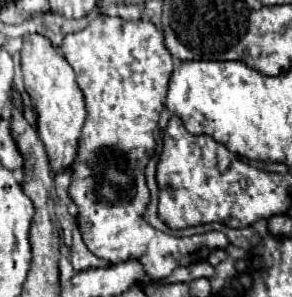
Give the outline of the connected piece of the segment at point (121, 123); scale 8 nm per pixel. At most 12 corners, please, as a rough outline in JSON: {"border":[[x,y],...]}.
{"border":[[95,17],[61,51],[87,119],[69,197],[91,253],[151,281],[225,249],[155,231],[145,167],[173,57]]}

